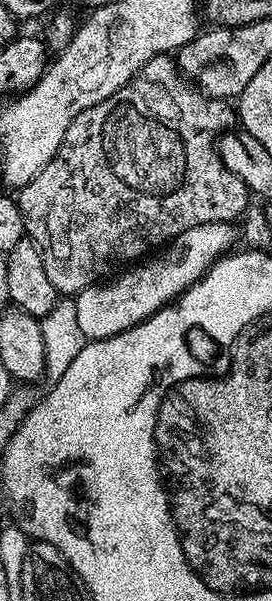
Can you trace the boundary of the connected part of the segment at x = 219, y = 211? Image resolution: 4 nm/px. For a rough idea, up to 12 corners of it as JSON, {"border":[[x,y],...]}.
{"border":[[172,56],[187,167],[159,193],[103,157],[107,121],[83,111],[16,194],[54,278],[118,267],[251,205],[217,139],[234,110]]}

